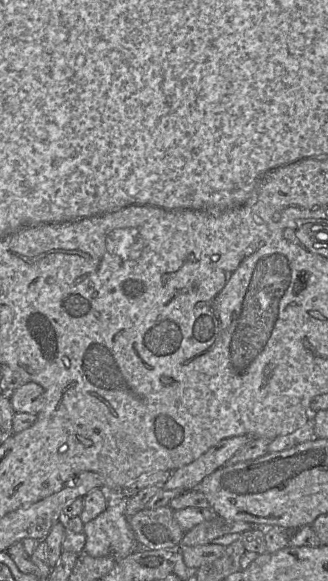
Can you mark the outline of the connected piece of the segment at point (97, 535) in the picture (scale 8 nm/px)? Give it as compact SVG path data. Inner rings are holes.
M121 491L108 492L108 506L96 518L84 524L86 542L83 552L92 557L112 556L115 559L125 558L139 548L135 534L126 514L128 500Z

